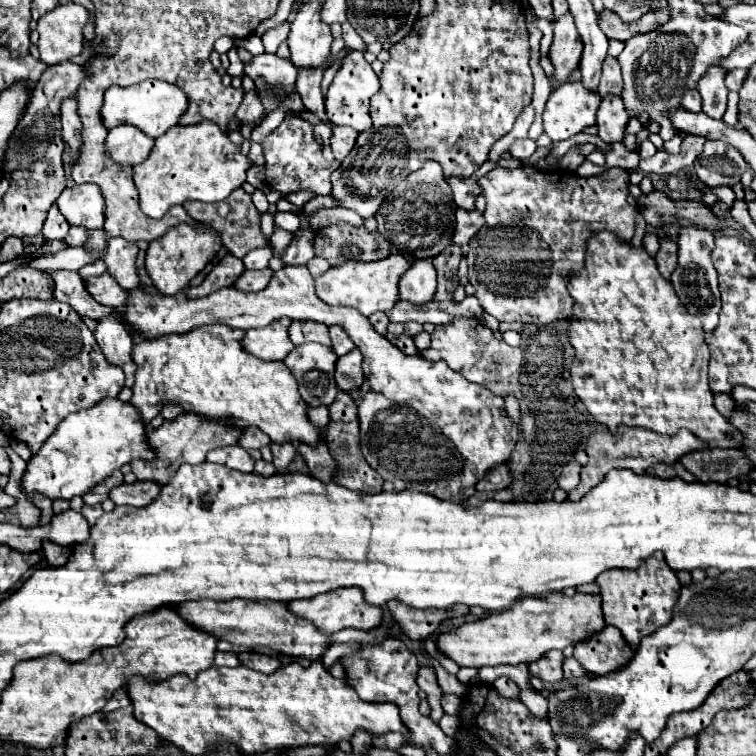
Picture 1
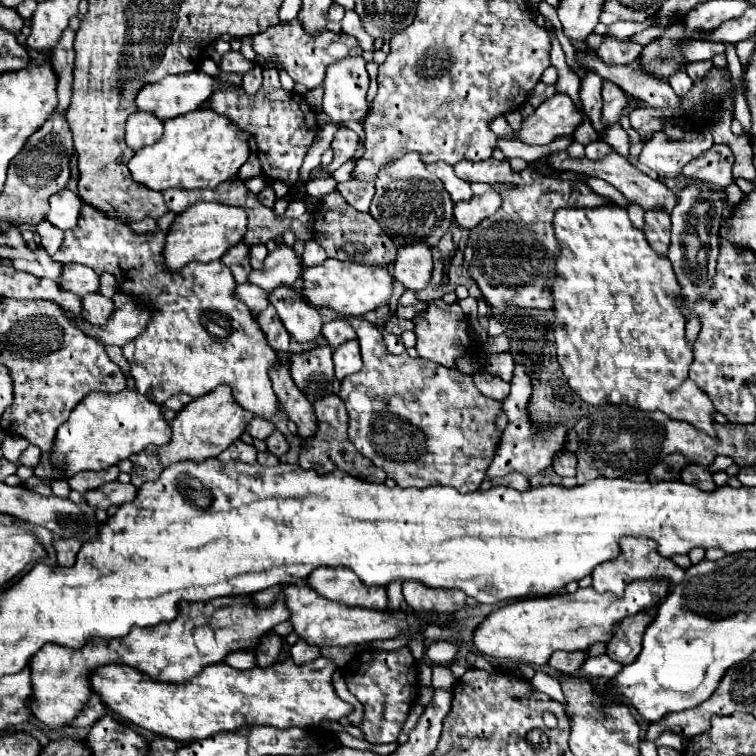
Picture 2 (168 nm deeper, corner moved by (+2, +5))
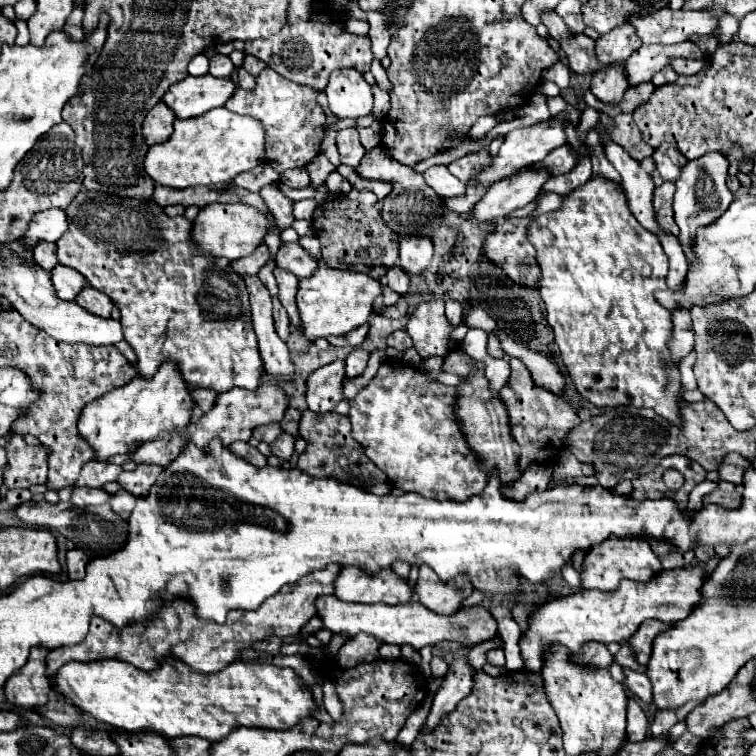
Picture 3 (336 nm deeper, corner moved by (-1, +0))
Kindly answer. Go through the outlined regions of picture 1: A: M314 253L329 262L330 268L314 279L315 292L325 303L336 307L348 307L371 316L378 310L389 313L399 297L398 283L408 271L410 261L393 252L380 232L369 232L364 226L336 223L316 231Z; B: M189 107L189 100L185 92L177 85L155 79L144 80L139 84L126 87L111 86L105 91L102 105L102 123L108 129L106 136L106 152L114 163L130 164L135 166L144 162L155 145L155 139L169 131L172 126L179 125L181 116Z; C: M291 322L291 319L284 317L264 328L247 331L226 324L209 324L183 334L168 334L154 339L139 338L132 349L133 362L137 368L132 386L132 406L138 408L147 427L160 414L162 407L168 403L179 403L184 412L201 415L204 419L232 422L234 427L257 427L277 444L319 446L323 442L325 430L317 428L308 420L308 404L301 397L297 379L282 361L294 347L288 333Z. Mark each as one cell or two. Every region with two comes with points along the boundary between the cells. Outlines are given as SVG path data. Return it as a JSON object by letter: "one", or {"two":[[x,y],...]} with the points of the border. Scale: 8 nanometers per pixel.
{"A":{"two":[[393,252],[383,259],[372,261],[350,260],[330,267]]},"B":{"two":[[108,129],[120,124],[129,124],[138,127],[154,139]]},"C":{"two":[[246,331],[240,342],[246,351],[264,360],[281,361]]}}

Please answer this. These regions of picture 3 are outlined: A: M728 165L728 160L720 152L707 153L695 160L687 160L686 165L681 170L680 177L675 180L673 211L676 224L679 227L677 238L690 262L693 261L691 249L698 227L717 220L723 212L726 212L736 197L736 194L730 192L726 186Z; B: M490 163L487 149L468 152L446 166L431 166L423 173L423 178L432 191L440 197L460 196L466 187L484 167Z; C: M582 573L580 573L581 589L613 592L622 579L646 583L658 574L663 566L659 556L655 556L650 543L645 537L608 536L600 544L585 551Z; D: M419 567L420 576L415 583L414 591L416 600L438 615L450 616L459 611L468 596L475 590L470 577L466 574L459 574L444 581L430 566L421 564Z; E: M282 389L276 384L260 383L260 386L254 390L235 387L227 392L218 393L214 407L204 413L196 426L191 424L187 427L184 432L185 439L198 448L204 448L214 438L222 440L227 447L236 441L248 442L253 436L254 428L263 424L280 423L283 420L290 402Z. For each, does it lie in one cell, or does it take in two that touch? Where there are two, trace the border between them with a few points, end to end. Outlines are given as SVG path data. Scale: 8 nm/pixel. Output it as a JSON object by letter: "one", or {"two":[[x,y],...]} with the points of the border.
{"A":"one","B":{"two":[[446,166],[446,169],[451,174],[455,175],[466,185]]},"C":"one","D":"one","E":"one"}

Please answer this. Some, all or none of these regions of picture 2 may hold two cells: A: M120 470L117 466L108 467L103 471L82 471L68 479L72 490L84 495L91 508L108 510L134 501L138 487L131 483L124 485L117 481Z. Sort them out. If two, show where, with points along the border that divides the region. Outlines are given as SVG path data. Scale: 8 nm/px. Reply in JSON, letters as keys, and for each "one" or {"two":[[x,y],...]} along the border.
{"A":{"two":[[116,480],[106,482],[90,490],[85,496]]}}

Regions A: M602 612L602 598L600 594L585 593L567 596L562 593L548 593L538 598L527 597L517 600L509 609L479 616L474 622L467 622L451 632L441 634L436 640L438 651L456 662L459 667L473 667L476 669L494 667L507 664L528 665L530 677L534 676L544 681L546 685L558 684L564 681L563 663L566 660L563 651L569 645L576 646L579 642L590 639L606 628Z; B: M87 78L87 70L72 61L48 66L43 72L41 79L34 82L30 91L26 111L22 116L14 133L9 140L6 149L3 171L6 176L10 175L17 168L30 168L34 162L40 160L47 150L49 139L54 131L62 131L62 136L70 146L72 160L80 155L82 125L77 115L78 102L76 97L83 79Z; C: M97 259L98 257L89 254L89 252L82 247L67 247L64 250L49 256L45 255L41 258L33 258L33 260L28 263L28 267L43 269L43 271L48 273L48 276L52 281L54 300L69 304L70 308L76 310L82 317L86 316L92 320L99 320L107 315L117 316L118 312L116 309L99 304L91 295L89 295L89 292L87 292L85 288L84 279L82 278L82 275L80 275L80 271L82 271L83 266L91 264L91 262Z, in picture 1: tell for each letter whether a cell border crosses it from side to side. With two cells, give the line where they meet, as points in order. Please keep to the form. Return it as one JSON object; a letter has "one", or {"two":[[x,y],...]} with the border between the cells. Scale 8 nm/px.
{"A":{"two":[[561,651],[554,648],[528,665]]},"B":{"two":[[74,98],[66,98],[59,105],[59,120],[62,130]]},"C":{"two":[[47,272],[63,268],[79,273]]}}

